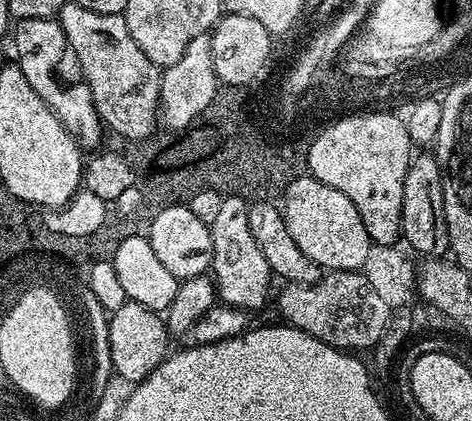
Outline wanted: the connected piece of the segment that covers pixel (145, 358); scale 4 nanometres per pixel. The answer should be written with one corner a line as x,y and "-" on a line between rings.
129,300
113,310
108,319
111,371
117,377
119,374
124,381
130,382
129,384
144,381
168,357
168,351
171,349
172,335
168,329
167,319
159,311
144,308
144,304
136,304

